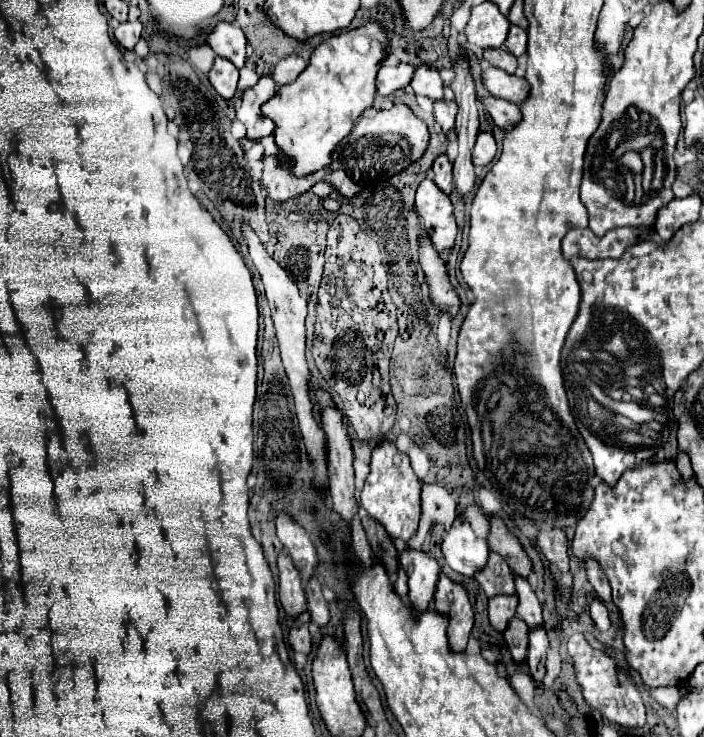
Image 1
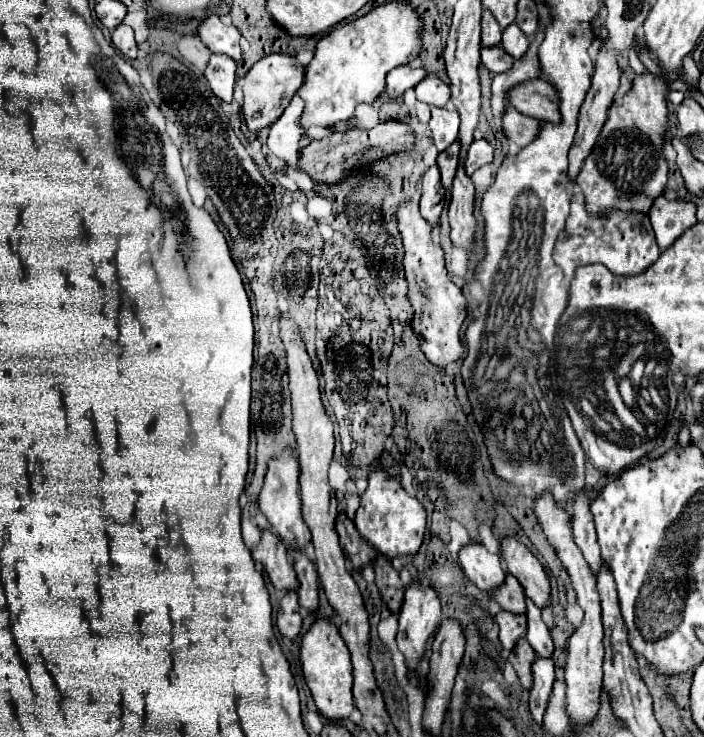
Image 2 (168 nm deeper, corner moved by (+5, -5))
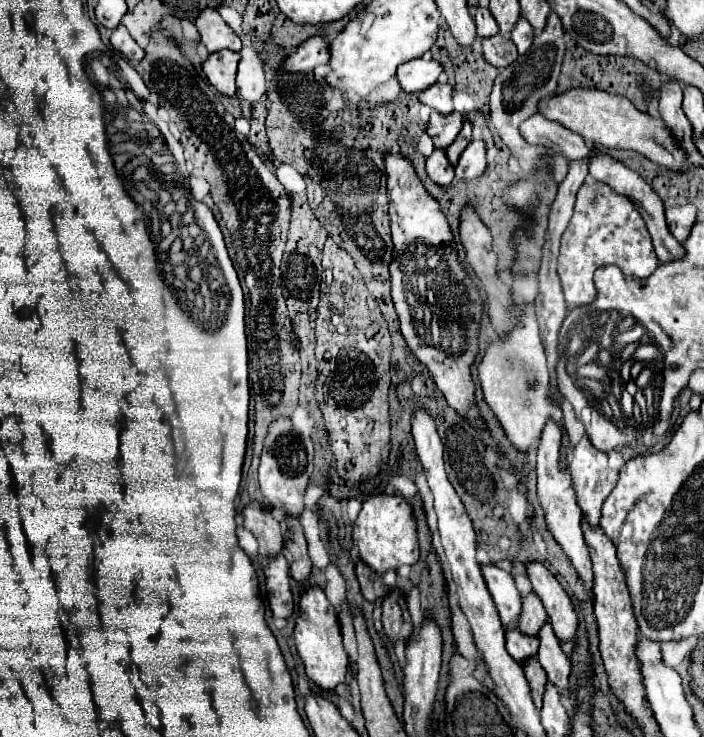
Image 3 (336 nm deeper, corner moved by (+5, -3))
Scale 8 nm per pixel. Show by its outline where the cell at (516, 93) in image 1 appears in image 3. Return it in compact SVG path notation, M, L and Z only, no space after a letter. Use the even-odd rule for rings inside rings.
M574 87L560 95L552 95L548 105L540 105L538 111L542 115L546 115L548 119L562 123L566 129L576 131L592 145L632 149L632 151L646 155L650 161L664 165L668 169L674 169L674 171L686 167L684 149L680 149L680 145L676 145L676 141L674 141L672 133L666 129L666 125L662 125L660 119L654 119L648 113L640 113L622 95L606 93L606 91L594 89L594 87L590 87L590 89Z

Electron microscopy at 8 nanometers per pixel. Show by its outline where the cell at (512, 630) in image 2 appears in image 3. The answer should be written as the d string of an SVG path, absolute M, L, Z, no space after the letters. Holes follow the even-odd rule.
M506 629L506 649L516 661L524 661L526 657L534 657L538 651L538 637L526 635L520 629Z

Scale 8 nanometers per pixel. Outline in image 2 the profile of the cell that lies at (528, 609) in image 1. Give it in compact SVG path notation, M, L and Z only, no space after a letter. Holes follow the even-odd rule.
M526 599L526 605L528 605L528 633L526 633L526 639L528 643L532 645L532 649L536 651L538 657L552 657L552 651L554 651L554 643L550 639L550 631L546 627L546 623L542 621L542 611L530 601Z

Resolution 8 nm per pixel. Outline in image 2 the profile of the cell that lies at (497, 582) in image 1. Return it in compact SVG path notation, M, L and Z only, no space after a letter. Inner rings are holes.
M506 575L504 585L494 591L494 599L500 603L502 609L506 609L510 613L518 613L518 615L526 613L524 587L518 583L518 579L514 575Z

